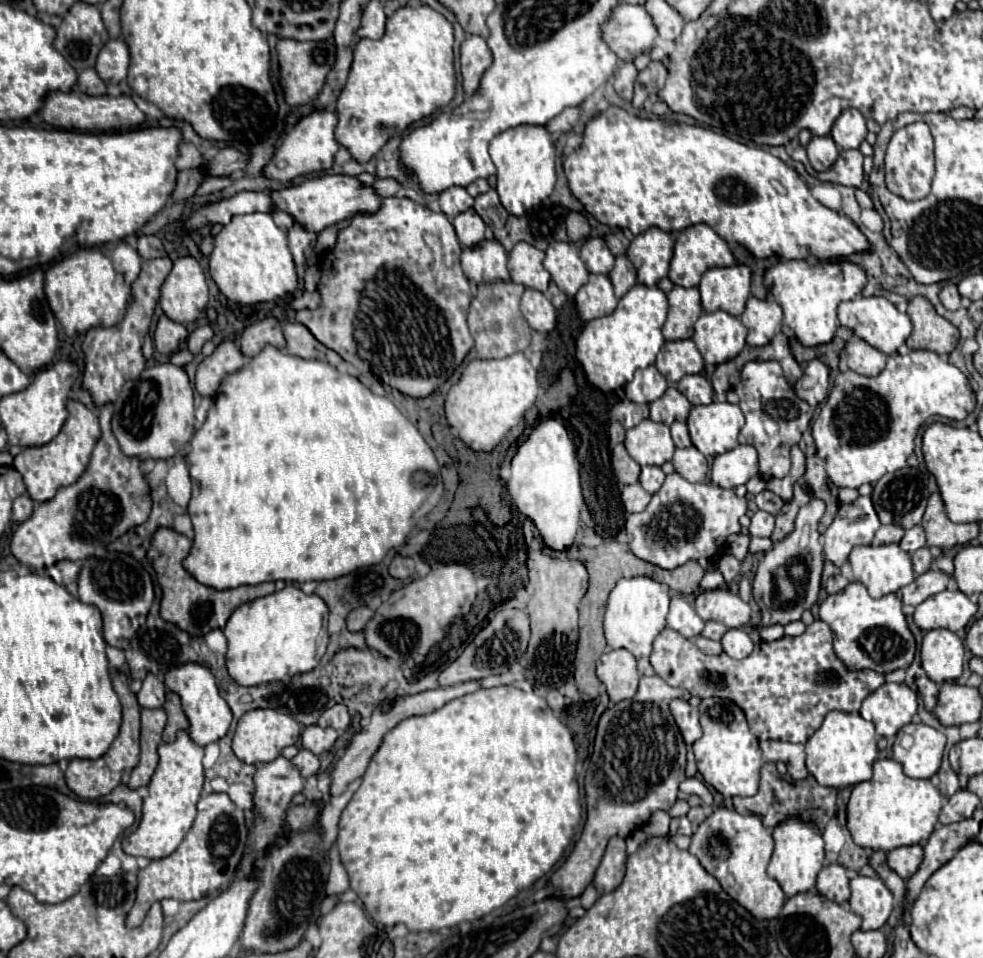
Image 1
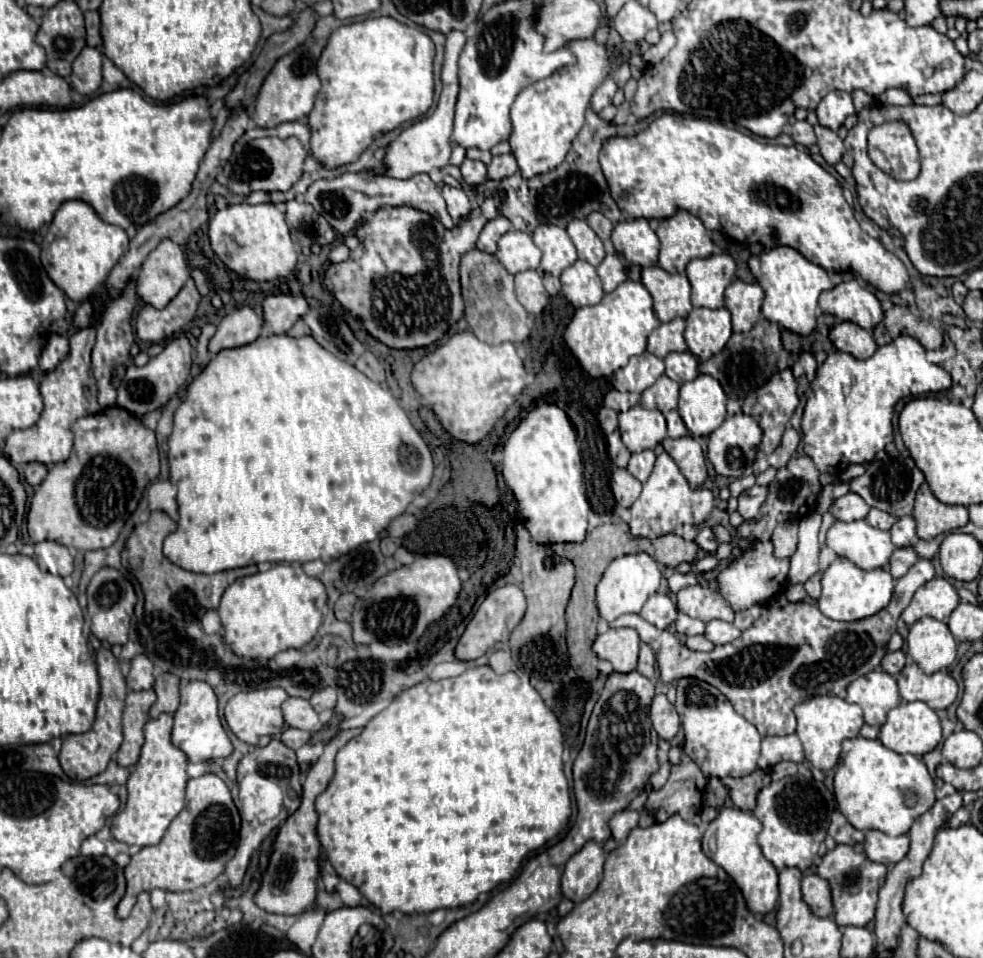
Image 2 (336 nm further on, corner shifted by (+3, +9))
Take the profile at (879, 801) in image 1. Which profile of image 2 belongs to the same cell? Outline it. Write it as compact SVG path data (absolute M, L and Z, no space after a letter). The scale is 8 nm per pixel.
M851 738L843 742L843 758L835 770L835 798L839 804L839 812L849 820L857 830L881 830L889 836L907 834L915 818L925 814L935 804L935 782L919 756L905 754L905 758L889 748L885 748L879 740L867 738Z

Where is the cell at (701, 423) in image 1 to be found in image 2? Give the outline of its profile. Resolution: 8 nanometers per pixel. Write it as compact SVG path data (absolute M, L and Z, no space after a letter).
M699 374L693 382L681 386L679 416L693 436L709 436L723 424L727 412L727 396L713 376Z

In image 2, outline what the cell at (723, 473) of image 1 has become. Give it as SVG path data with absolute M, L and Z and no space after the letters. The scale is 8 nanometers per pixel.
M735 414L725 418L725 422L711 434L707 458L717 474L739 478L751 470L759 442L759 424L751 416Z

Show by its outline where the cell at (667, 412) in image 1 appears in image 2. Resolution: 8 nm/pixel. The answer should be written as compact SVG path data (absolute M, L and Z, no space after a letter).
M665 374L641 394L641 406L643 408L655 408L667 414L669 410L677 408L677 398L679 398L679 384L675 384L671 378Z

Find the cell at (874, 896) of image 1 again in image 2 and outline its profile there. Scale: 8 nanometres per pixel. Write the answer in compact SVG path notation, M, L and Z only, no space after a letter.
M839 844L835 850L827 852L817 866L817 874L829 880L835 908L835 922L839 926L867 926L875 918L877 894L885 884L887 868L883 864L867 860L865 854L857 854L853 846Z

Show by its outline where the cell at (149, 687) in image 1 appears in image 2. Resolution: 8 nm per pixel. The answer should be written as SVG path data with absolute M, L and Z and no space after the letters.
M139 654L131 660L131 672L127 676L129 690L151 690L153 688L153 664L147 656Z

